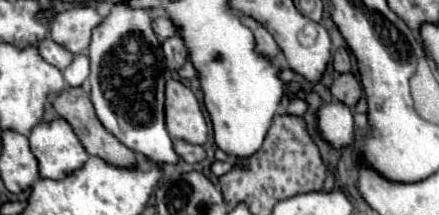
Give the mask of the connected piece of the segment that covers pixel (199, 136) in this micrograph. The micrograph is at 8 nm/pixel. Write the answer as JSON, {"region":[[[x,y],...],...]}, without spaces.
{"region":[[[169,79],[165,87],[165,125],[173,139],[183,139],[193,145],[207,141],[207,123],[201,105],[189,87]]]}

